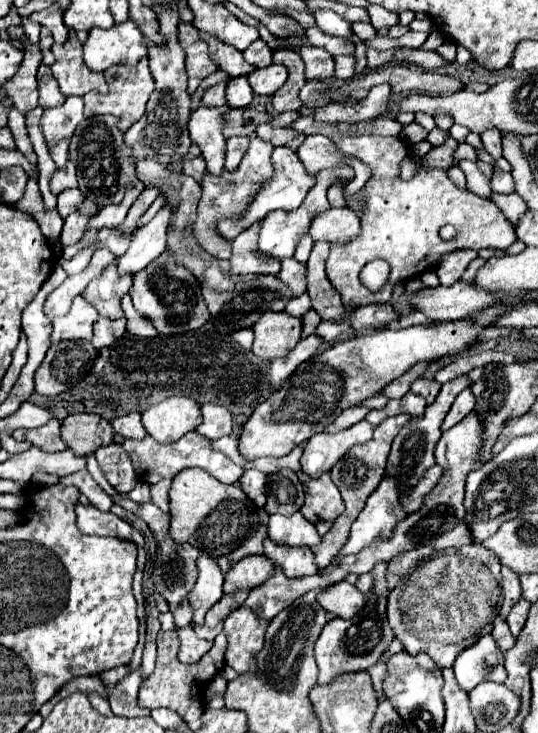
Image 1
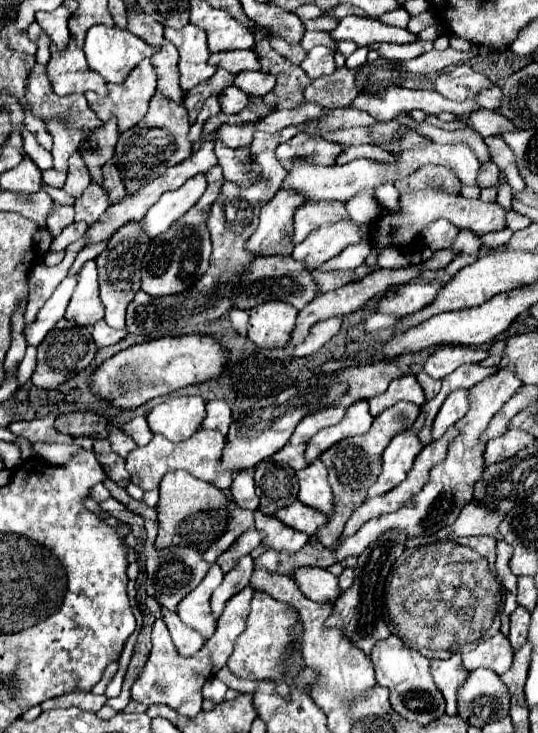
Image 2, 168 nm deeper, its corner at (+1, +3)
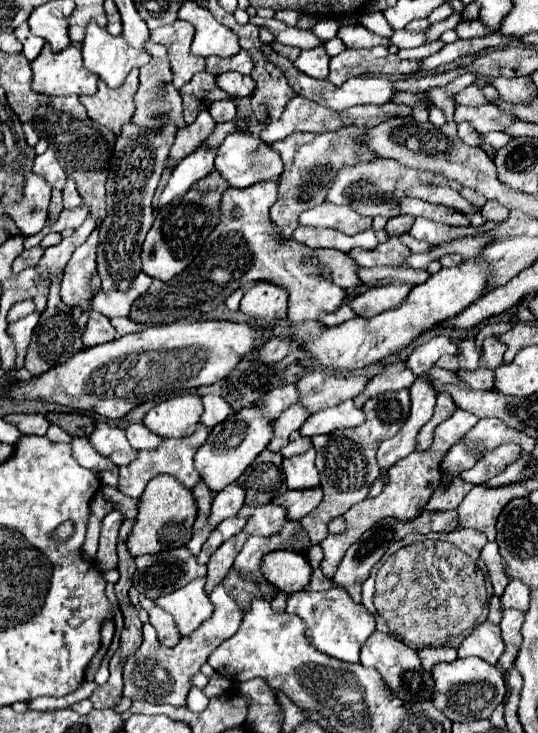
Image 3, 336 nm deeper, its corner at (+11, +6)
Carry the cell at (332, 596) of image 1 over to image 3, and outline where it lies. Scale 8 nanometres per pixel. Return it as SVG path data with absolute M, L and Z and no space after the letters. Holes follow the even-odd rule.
M274 550L264 556L260 562L264 578L274 584L280 592L300 592L308 586L312 568L304 554L290 550Z

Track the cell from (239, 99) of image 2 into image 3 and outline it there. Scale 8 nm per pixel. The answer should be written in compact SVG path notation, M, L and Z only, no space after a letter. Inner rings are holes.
M218 100L216 104L212 104L212 108L208 108L210 116L214 118L216 124L222 124L222 122L230 122L234 120L236 116L236 106L232 100Z

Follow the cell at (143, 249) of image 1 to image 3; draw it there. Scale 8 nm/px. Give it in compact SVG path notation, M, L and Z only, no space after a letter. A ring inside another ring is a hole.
M210 146L198 148L194 154L184 158L174 168L174 172L160 196L160 206L168 204L176 196L182 196L194 182L208 176L214 170L214 158L216 158L216 148L210 148Z

